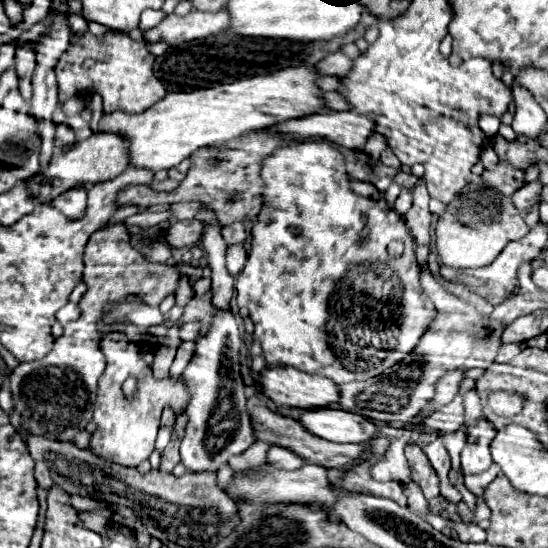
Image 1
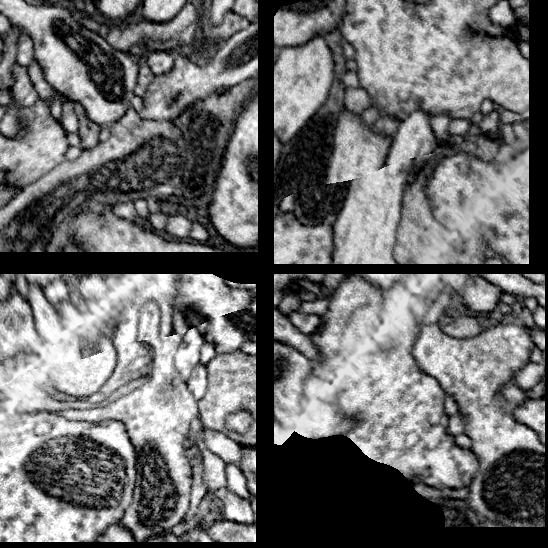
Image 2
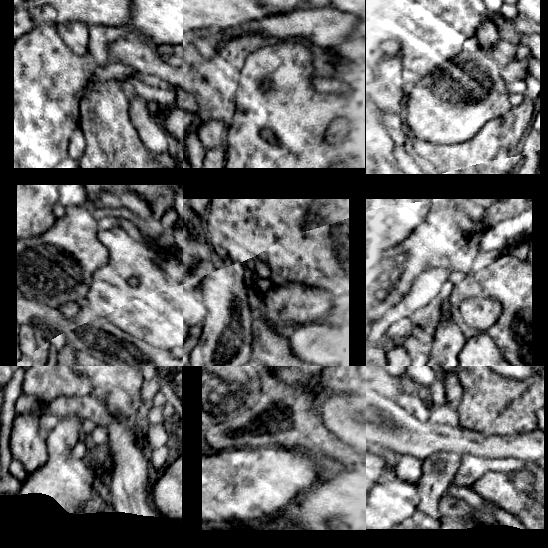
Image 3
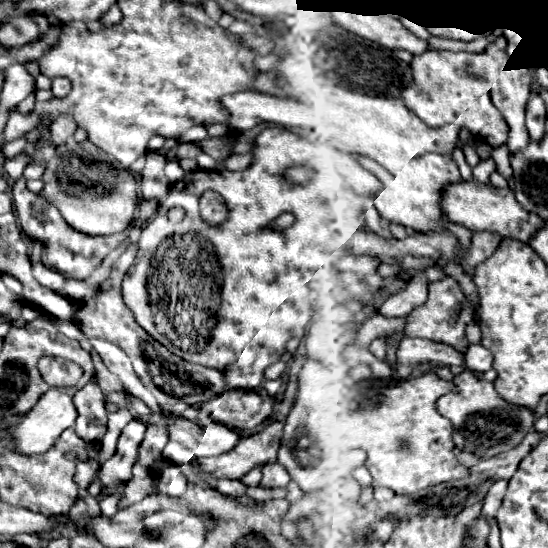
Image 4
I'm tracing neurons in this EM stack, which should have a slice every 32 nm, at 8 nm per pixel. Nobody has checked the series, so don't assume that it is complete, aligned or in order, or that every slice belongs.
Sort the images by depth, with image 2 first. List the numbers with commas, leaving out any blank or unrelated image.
2, 1, 3, 4

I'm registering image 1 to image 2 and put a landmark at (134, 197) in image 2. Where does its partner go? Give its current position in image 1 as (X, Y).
(157, 537)

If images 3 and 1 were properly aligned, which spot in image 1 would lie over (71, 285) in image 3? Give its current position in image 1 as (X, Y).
(77, 408)

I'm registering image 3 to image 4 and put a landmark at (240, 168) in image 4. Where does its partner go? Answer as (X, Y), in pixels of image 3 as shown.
(316, 90)

